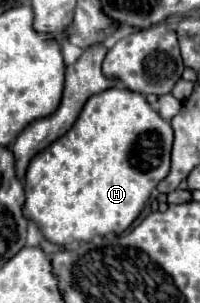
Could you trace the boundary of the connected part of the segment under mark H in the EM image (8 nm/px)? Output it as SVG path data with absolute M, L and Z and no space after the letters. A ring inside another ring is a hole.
M113 87L99 95L93 95L85 103L71 131L31 159L25 177L23 215L39 227L41 235L49 243L61 247L73 241L91 241L99 235L123 233L139 217L157 183L167 177L171 163L171 145L171 123L161 119L141 93Z

